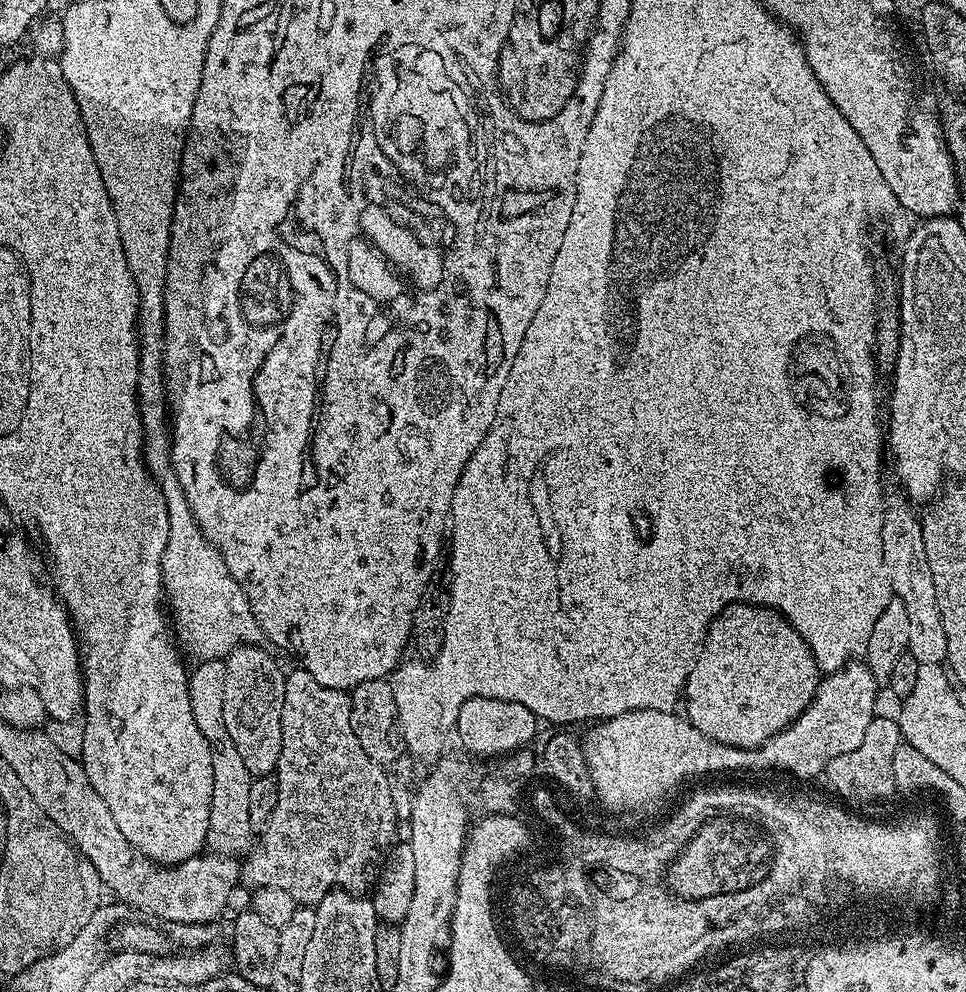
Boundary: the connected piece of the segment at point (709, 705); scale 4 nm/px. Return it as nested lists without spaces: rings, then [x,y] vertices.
[[[755,604],[732,605],[713,620],[688,675],[682,697],[683,703],[688,703],[686,719],[714,742],[735,748],[759,748],[804,713],[821,679],[822,673],[810,646],[779,612]]]

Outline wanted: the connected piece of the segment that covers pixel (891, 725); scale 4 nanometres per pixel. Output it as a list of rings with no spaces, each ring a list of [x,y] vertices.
[[[883,714],[873,716],[870,726],[866,726],[862,746],[829,762],[826,777],[832,783],[833,790],[848,800],[884,800],[888,795],[893,795],[896,792],[894,750],[898,750],[900,743],[902,739],[897,721]]]

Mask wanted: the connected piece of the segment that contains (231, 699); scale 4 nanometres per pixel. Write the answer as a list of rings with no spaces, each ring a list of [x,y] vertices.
[[[242,644],[224,657],[222,682],[222,714],[226,730],[234,742],[234,750],[242,758],[242,766],[253,778],[275,773],[282,754],[282,702],[285,673],[280,672],[267,647]]]

